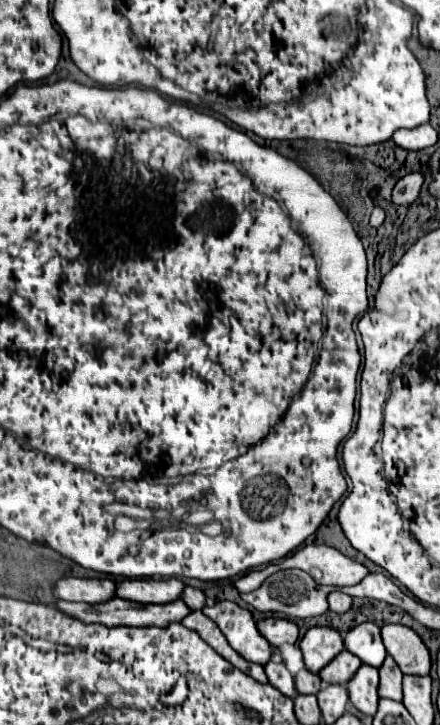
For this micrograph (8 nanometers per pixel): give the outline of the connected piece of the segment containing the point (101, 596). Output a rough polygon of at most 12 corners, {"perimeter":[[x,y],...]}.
{"perimeter":[[60,579],[56,597],[106,603],[116,597],[110,579]]}

